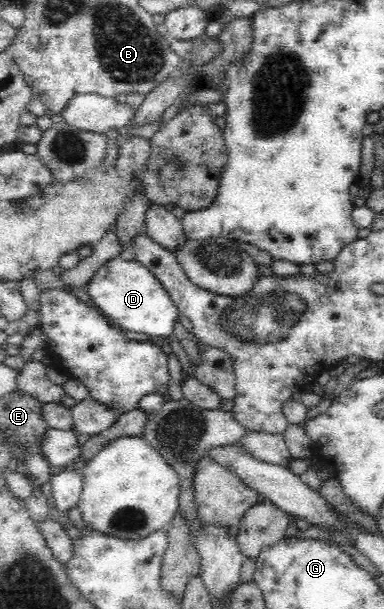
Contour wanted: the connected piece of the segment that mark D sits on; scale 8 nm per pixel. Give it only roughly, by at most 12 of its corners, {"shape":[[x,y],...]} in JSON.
{"shape":[[119,256],[84,286],[118,328],[167,337],[180,317],[147,266]]}

